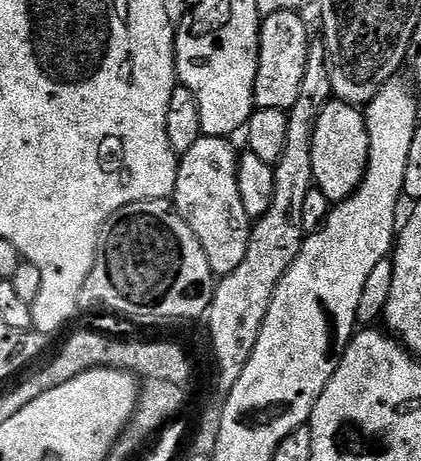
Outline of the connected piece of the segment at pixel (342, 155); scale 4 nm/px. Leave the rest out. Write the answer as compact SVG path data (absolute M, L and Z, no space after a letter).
M331 98L324 110L320 110L312 144L312 174L324 198L331 202L347 200L362 185L369 154L370 139L363 109Z

